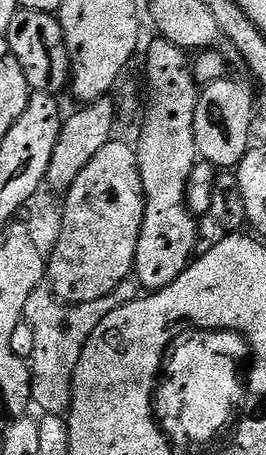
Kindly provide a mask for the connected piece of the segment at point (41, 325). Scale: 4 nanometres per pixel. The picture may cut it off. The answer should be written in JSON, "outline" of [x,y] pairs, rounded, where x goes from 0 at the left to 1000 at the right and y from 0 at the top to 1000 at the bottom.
{"outline":[[[485,611],[429,629],[398,655],[305,668],[237,668],[177,622],[143,629],[113,655],[98,655],[98,681],[86,710],[128,725],[128,778],[113,787],[120,811],[120,884],[154,908],[188,914],[252,916],[271,901],[271,833],[278,813],[293,813],[293,787],[338,752],[338,734],[368,725],[383,699],[429,690],[459,673],[504,664],[534,648],[534,635],[508,613]]]}

